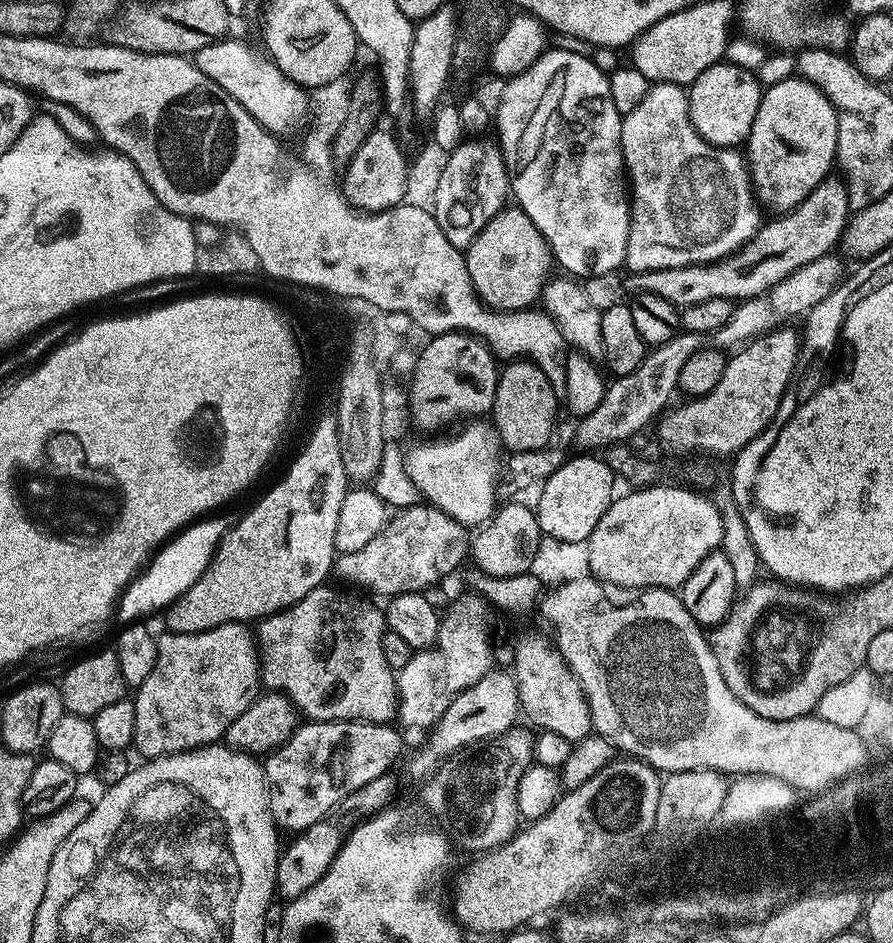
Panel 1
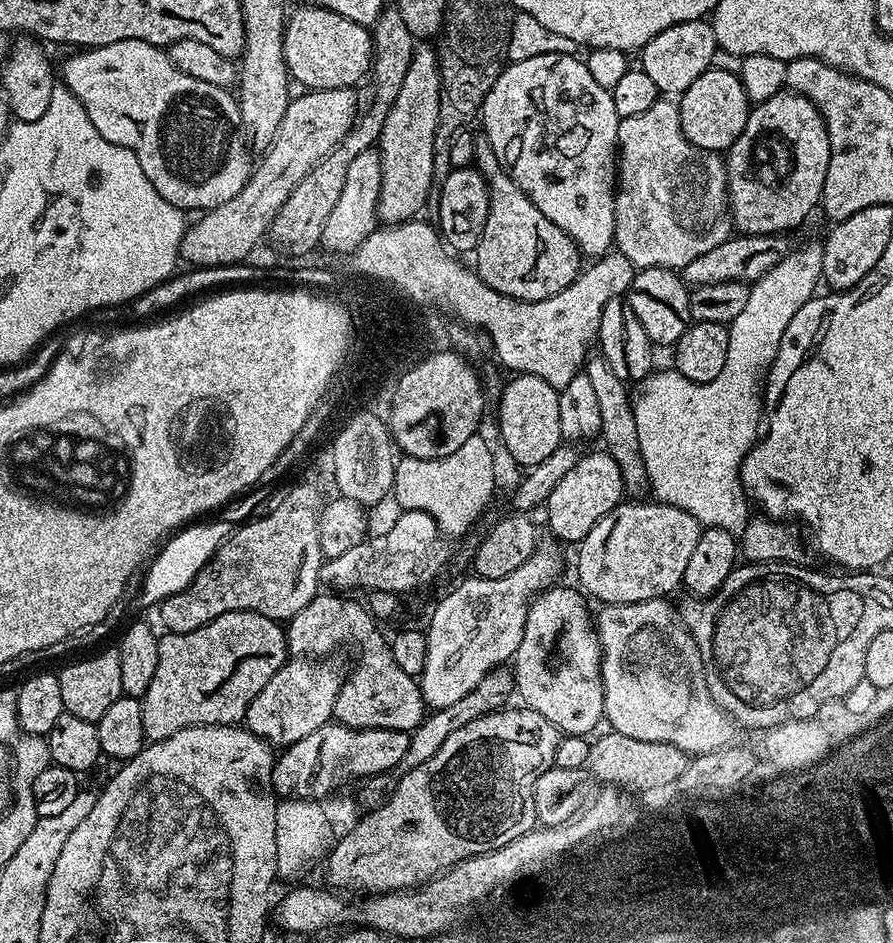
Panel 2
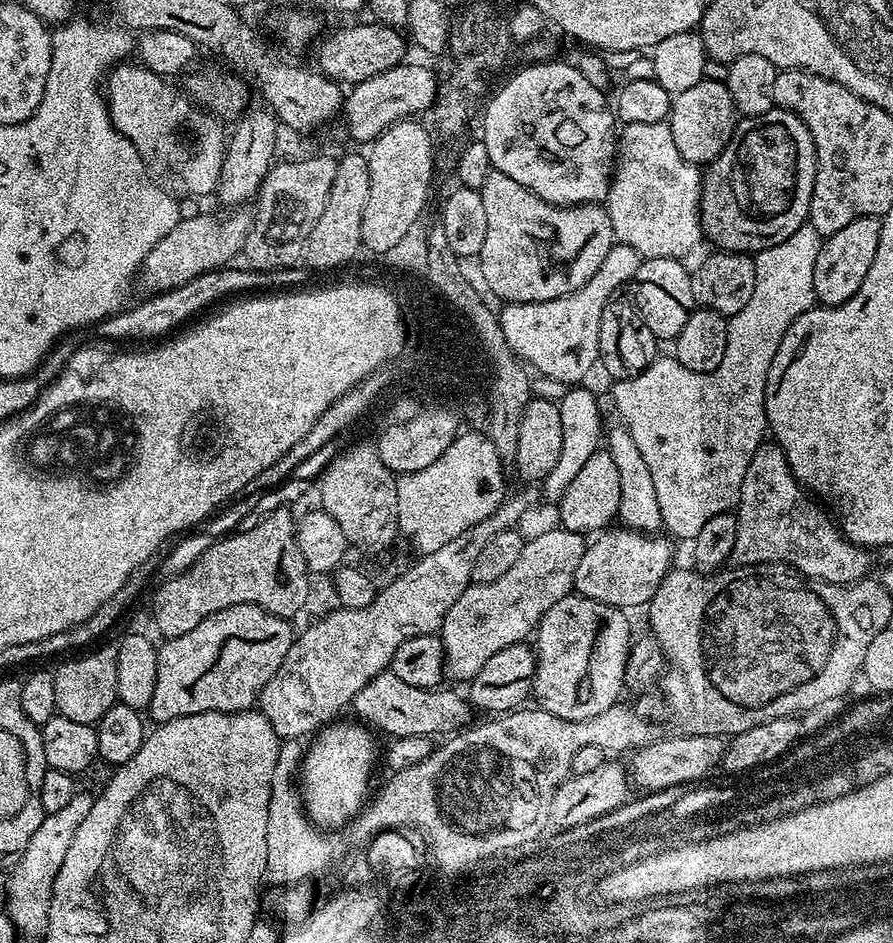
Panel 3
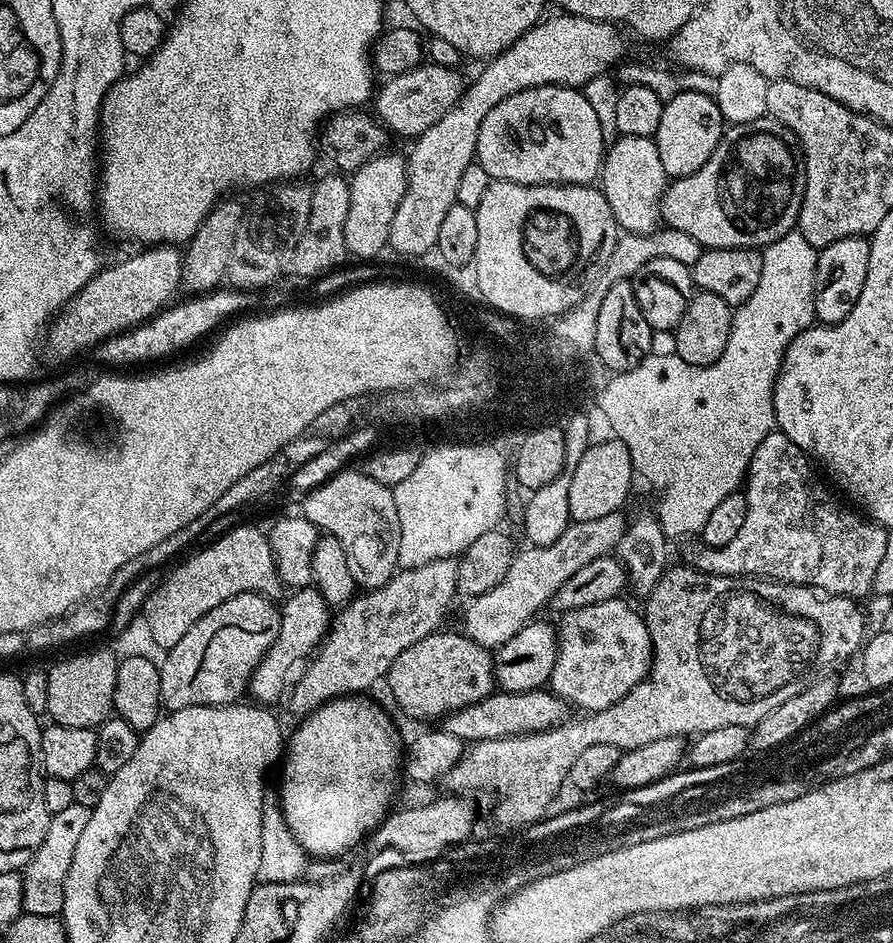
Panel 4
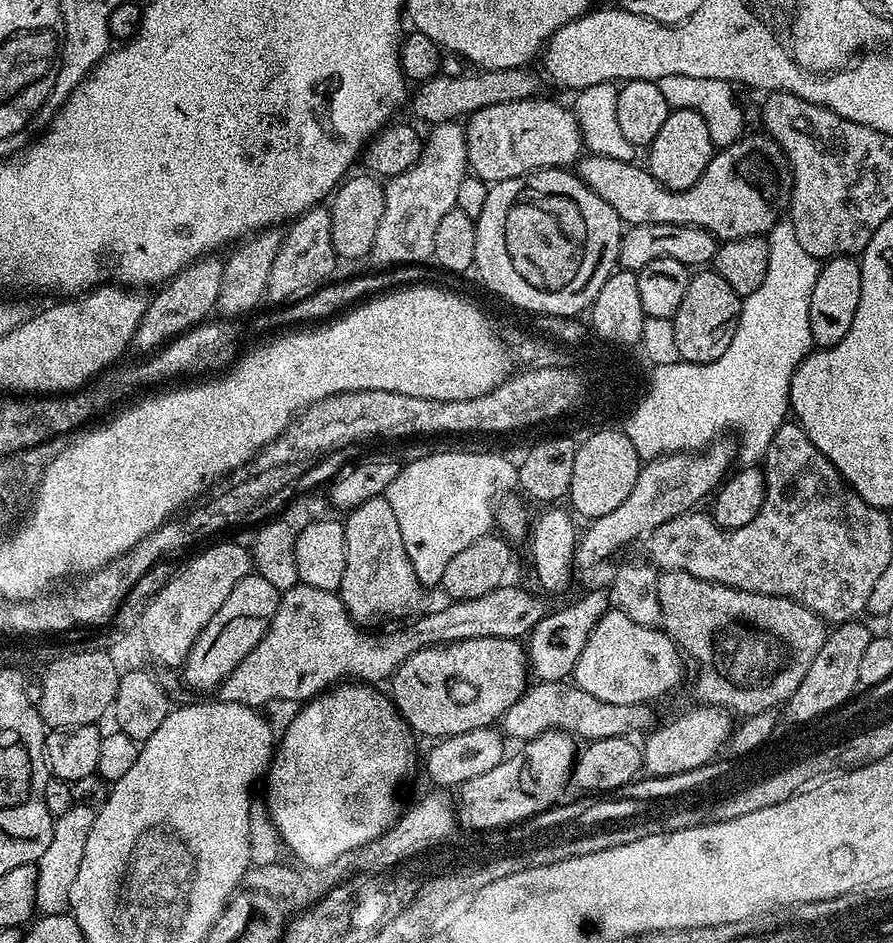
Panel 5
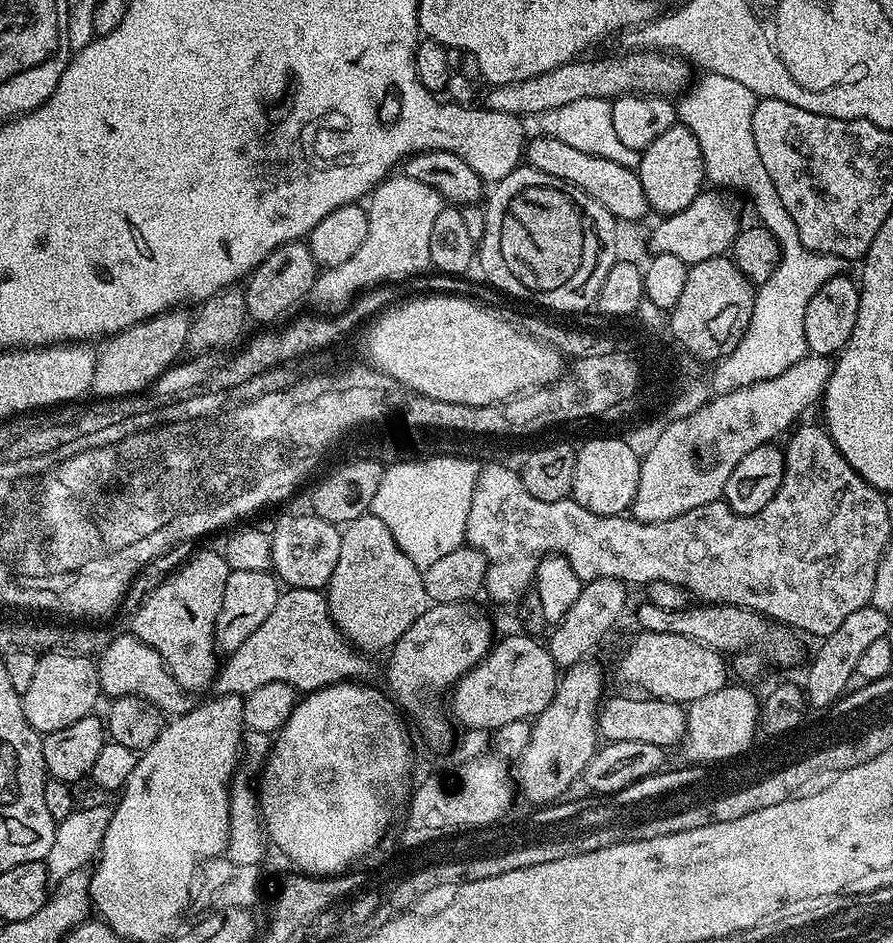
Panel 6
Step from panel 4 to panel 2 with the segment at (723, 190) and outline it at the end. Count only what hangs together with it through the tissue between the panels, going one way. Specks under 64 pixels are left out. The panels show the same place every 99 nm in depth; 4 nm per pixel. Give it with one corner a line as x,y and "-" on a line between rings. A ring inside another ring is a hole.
783,90
757,103
748,113
742,134
738,134
726,153
728,206
735,231
745,236
788,234
812,211
817,211
829,166
830,138
826,134
824,120
805,96

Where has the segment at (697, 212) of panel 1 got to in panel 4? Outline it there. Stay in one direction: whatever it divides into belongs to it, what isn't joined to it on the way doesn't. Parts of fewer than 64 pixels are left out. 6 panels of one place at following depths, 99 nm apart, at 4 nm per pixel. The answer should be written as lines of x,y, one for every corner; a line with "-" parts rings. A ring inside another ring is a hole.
617,135
607,145
604,167
600,169
598,180
616,223
624,232
657,231
661,223
660,199
670,183
670,177
653,137

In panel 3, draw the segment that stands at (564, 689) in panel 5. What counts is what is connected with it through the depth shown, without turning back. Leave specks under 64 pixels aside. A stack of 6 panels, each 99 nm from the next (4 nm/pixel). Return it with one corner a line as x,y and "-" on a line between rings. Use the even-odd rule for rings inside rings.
389,670
379,672
358,694
352,699
351,711
356,711
355,719
371,726
377,733
385,732
388,738
397,736
430,736
439,737
439,732
443,734
452,734
457,730
463,730
473,723
474,709
463,695
456,692
440,692
436,688
418,688
406,682
402,682
398,675

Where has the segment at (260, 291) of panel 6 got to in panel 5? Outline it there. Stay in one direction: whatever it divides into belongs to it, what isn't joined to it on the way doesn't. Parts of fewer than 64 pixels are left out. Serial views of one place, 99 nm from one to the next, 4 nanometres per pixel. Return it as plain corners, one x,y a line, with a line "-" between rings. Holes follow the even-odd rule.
327,207
311,208
291,221
289,228
292,229
287,229
278,250
278,258
274,258
274,266
270,266
266,296
276,306
298,300
301,296
309,296
313,290
321,288
337,275
338,257
332,241
332,214

